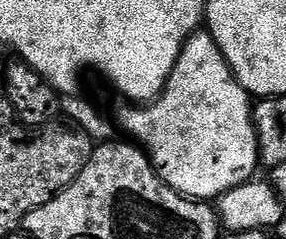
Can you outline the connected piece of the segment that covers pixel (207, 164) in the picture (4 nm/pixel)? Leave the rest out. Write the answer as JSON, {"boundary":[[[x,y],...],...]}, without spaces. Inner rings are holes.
{"boundary":[[[196,32],[191,35],[191,39],[189,39],[185,43],[185,45],[183,45],[183,47],[181,48],[181,56],[179,57],[179,59],[177,60],[177,64],[173,68],[173,72],[169,76],[169,80],[165,84],[165,88],[163,89],[163,91],[160,92],[158,98],[156,98],[154,102],[149,102],[146,104],[127,104],[127,105],[124,105],[124,107],[125,107],[124,110],[121,111],[119,114],[119,120],[117,119],[118,125],[121,127],[121,130],[122,130],[121,125],[123,125],[124,132],[128,134],[128,135],[127,134],[124,134],[124,135],[126,135],[126,137],[128,139],[134,140],[136,143],[138,143],[138,145],[140,147],[142,147],[142,149],[144,151],[146,151],[146,153],[150,157],[152,166],[154,166],[155,171],[157,171],[159,173],[159,177],[162,178],[165,185],[172,186],[173,189],[176,190],[176,192],[178,192],[178,194],[183,195],[184,198],[193,198],[196,200],[215,200],[215,199],[218,199],[220,194],[224,194],[225,192],[229,192],[233,188],[237,188],[241,184],[245,184],[246,182],[250,182],[250,181],[252,181],[252,179],[254,179],[256,177],[255,169],[257,169],[258,167],[260,168],[261,161],[260,161],[260,152],[259,152],[258,133],[255,130],[255,120],[254,120],[254,116],[252,114],[253,98],[252,98],[252,95],[247,93],[246,88],[244,88],[244,86],[242,84],[240,84],[240,82],[238,82],[237,79],[235,79],[235,75],[232,74],[232,72],[231,72],[231,67],[227,65],[227,61],[225,60],[225,56],[217,48],[217,44],[213,40],[213,36],[210,34],[210,32]]]}

